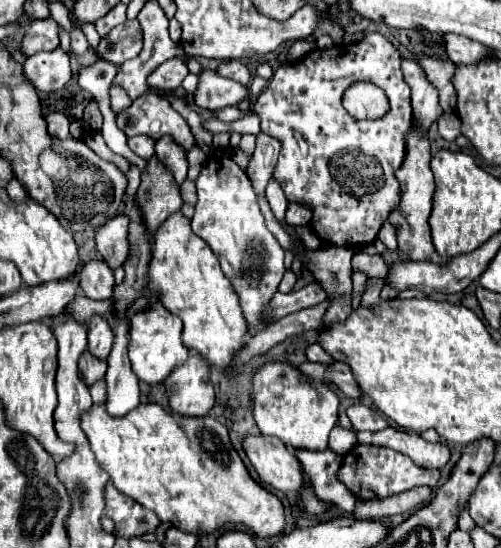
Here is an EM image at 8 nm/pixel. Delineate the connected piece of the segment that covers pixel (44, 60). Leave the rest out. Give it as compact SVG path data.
M62 48L52 52L38 52L28 56L24 62L24 74L28 74L28 78L36 78L36 90L58 92L72 80L70 56Z

